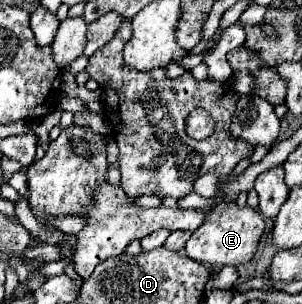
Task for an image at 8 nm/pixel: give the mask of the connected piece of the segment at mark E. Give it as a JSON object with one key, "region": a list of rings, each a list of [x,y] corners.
{"region":[[[221,204],[217,208],[213,208],[203,224],[193,232],[193,236],[187,240],[185,244],[185,252],[191,260],[201,262],[201,264],[231,264],[231,266],[239,266],[249,262],[259,246],[259,238],[265,230],[265,222],[263,216],[255,210],[255,208],[239,208],[237,204]]]}

